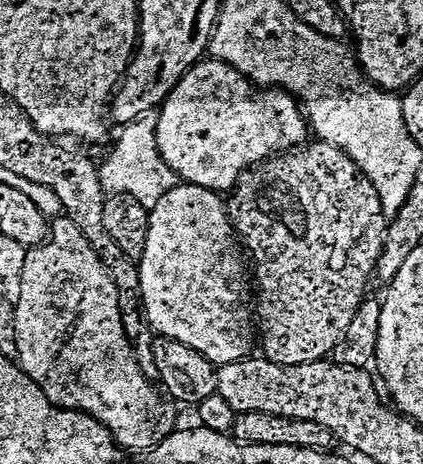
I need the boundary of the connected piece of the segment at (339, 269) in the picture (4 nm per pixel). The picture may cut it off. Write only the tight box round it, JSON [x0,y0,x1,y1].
[225,139,388,365]

